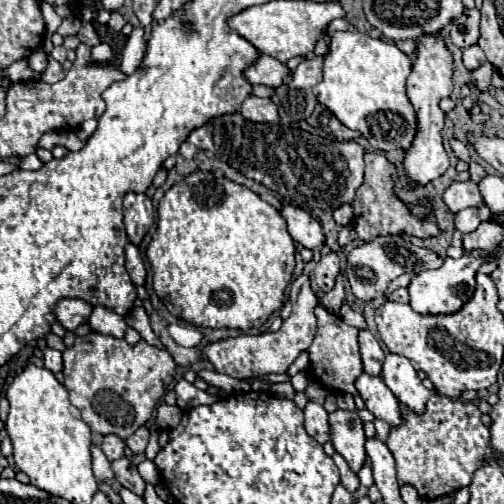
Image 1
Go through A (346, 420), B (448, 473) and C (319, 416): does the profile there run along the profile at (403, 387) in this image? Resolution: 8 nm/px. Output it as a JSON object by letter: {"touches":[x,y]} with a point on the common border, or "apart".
{"A":"apart","B":{"touches":[414,411]},"C":"apart"}

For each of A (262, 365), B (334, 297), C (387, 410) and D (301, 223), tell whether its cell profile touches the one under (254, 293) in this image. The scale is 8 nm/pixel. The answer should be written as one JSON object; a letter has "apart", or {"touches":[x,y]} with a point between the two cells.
{"A":{"touches":[287,287]},"B":"apart","C":"apart","D":{"touches":[287,227]}}

